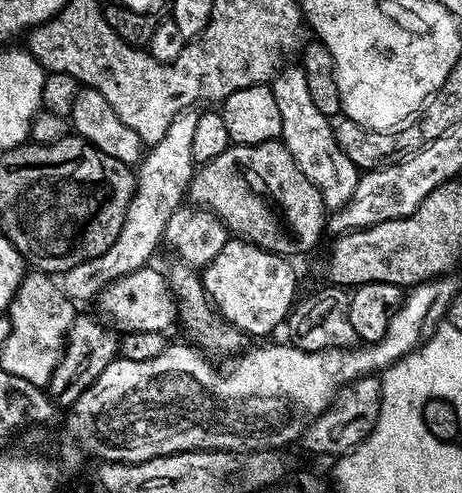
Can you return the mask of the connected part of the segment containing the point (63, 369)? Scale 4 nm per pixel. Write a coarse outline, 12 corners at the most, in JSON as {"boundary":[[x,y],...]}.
{"boundary":[[75,314],[48,384],[70,408],[120,355],[119,332]]}

